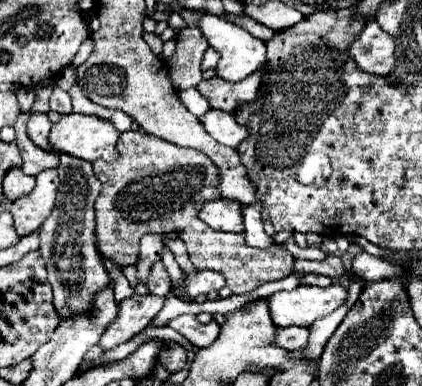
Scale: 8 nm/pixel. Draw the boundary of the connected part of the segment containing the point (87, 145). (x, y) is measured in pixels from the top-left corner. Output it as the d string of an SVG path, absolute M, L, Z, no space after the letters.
M67 114L59 124L53 124L49 134L51 152L69 154L93 162L97 158L113 162L117 158L115 144L119 132L107 120L85 114Z

